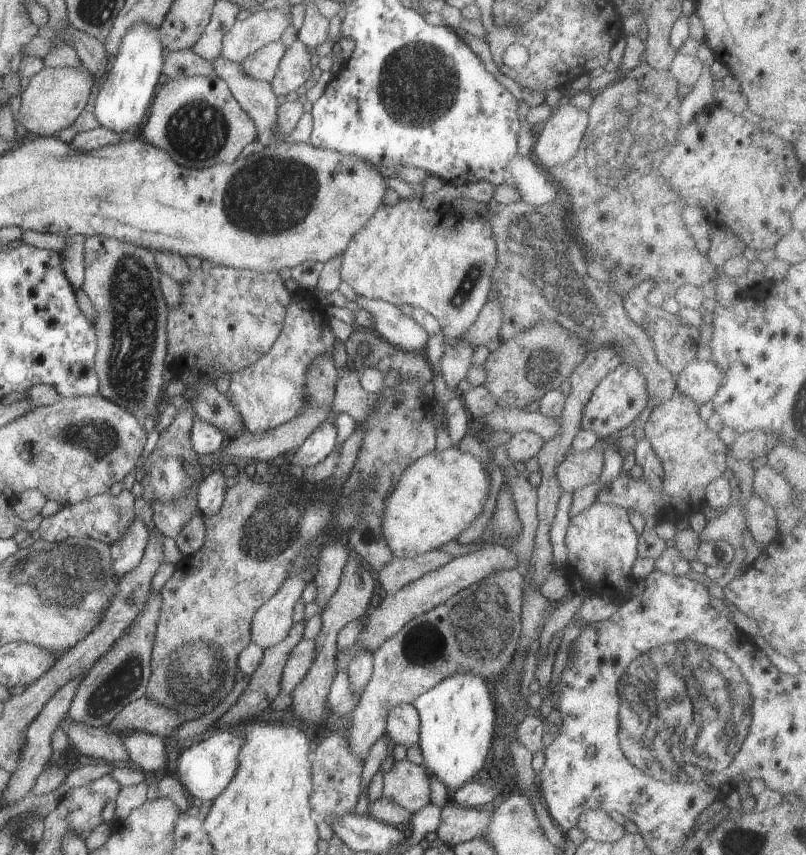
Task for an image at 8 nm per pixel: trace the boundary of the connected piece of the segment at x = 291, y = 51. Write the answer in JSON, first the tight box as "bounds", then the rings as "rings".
{"bounds":[269,38,312,96],"rings":[[[299,38],[285,50],[278,72],[269,82],[277,96],[303,91],[304,82],[311,76],[312,52]]]}

